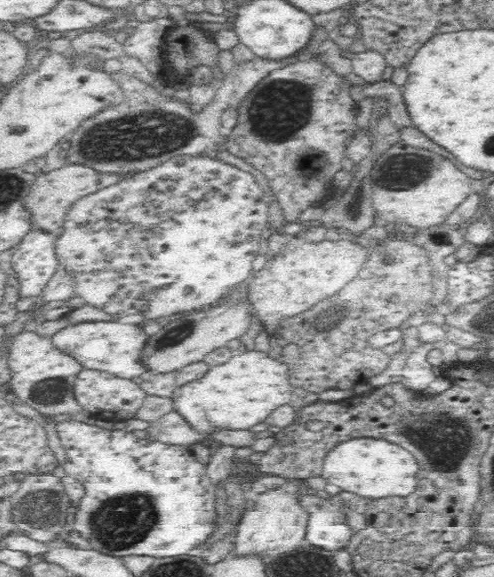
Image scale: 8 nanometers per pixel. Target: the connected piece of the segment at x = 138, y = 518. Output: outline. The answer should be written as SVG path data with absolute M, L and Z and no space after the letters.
M68 419L54 426L66 454L63 468L68 476L86 488L71 528L90 542L90 548L108 556L148 556L168 558L188 554L214 532L218 513L214 510L216 491L200 464L186 445L169 445L160 441L140 439L136 434L114 428L108 430Z

